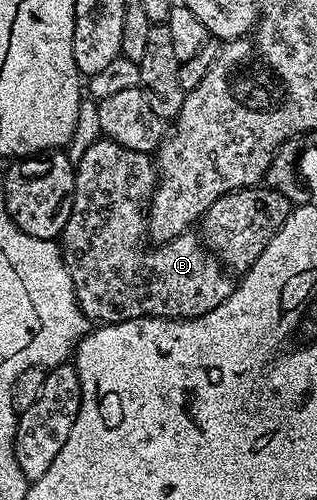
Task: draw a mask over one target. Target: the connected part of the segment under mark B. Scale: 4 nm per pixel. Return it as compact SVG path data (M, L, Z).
M102 136L98 138L87 151L85 151L85 156L81 156L81 160L75 166L75 198L71 202L69 220L65 224L65 228L61 235L61 249L63 251L65 268L69 268L69 276L73 280L75 298L79 301L79 310L92 323L106 324L108 322L123 322L126 318L146 317L196 318L205 312L209 312L213 308L217 308L217 304L221 304L231 295L233 289L232 275L228 273L223 263L203 245L198 233L188 232L186 234L178 234L173 240L152 245L150 247L152 250L146 250L146 248L143 247L143 238L145 242L145 239L148 237L147 212L145 207L148 205L149 199L155 193L156 181L157 166L153 161L151 154L142 154L133 148L125 148L121 144L117 144L111 138L105 138Z

